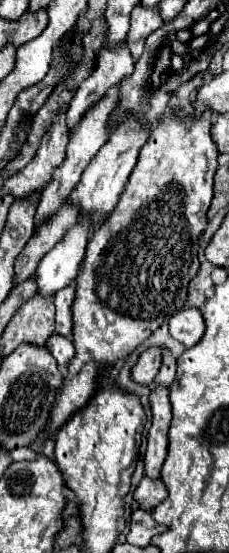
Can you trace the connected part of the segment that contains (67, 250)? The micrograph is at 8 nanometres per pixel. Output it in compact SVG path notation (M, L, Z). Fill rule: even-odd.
M79 220L51 252L45 254L43 262L37 268L37 292L43 298L51 298L57 290L67 288L79 274L83 254L89 238L89 222Z

